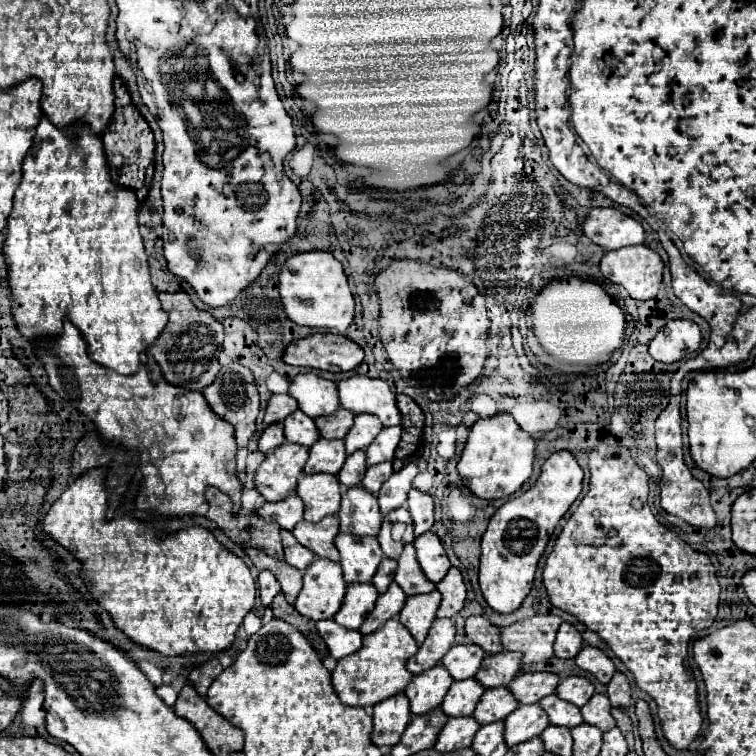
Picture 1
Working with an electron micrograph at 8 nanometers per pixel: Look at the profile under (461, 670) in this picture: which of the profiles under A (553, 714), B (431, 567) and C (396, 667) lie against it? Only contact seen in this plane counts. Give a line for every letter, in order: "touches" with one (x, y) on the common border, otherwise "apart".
A: apart
B: apart
C: apart

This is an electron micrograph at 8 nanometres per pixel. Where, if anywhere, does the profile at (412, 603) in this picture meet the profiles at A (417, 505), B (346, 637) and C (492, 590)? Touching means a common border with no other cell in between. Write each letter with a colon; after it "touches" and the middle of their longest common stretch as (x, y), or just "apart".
A: apart
B: apart
C: apart

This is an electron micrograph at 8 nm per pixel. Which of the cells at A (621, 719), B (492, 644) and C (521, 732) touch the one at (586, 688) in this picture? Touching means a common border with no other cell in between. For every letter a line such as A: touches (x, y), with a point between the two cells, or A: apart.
A: apart
B: apart
C: apart

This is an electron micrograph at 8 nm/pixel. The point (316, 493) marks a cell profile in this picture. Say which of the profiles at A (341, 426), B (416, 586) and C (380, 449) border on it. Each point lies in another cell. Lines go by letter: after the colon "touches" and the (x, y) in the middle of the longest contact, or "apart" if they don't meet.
A: apart
B: apart
C: apart

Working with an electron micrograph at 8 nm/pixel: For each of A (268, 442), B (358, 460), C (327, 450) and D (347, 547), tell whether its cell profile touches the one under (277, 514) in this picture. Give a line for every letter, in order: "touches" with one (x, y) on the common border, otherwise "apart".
A: apart
B: apart
C: apart
D: apart

